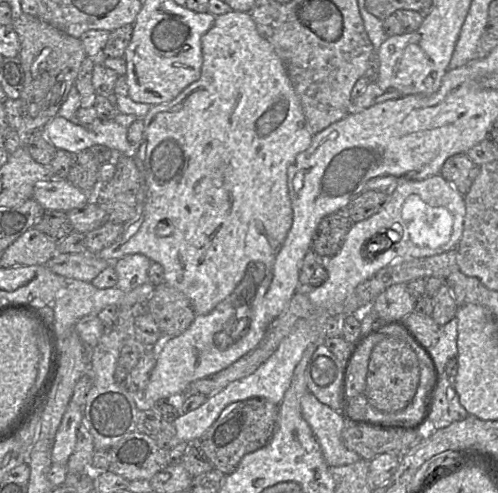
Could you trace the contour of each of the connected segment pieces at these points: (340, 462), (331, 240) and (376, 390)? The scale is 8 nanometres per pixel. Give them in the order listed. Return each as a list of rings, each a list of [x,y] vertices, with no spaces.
[[[306,392],[301,400],[301,411],[329,467],[348,465],[362,459],[343,444],[342,431],[346,424],[337,410],[320,402],[311,392]]]
[[[346,210],[325,216],[313,234],[311,250],[324,260],[335,256],[353,224]]]
[[[388,336],[373,348],[368,364],[366,396],[374,408],[389,413],[403,410],[413,400],[419,382],[418,357],[407,342]]]

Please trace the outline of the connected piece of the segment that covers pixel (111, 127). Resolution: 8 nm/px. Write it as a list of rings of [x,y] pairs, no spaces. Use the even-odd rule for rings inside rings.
[[[96,120],[89,125],[81,125],[94,135],[94,144],[104,145],[111,150],[134,157],[134,148],[127,139],[126,127],[115,121]]]

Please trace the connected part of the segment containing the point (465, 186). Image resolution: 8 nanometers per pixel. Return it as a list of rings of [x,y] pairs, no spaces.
[[[463,153],[449,157],[440,171],[440,175],[463,196],[470,190],[478,173],[479,167]]]

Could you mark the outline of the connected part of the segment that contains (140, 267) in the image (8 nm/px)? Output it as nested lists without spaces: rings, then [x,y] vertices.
[[[142,254],[124,256],[113,263],[117,274],[116,288],[129,292],[148,280],[148,270],[152,261]]]

